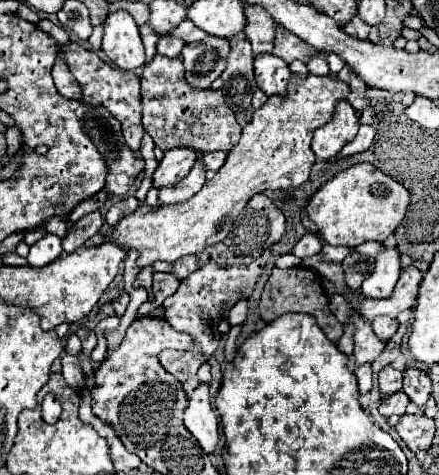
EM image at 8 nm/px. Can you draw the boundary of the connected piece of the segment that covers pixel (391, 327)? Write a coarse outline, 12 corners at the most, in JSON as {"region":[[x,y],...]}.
{"region":[[380,316],[372,320],[374,334],[390,340],[398,328],[398,320]]}

